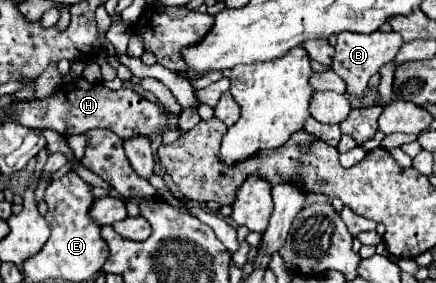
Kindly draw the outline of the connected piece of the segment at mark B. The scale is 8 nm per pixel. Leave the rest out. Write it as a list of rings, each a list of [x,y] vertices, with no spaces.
[[[375,31],[371,35],[359,35],[359,33],[339,33],[337,45],[335,45],[335,57],[331,69],[347,83],[347,93],[355,93],[355,97],[363,97],[367,91],[367,81],[373,73],[377,73],[383,65],[391,63],[395,55],[399,53],[399,47],[403,45],[403,37],[399,33],[383,33]]]

